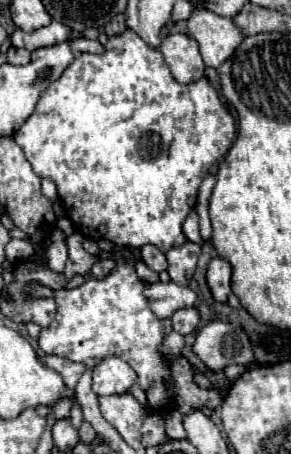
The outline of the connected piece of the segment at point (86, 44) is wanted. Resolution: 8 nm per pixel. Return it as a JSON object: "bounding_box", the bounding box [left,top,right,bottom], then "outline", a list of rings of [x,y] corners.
{"bounding_box":[70,38,104,54],"outline":[[[78,38],[78,40],[70,42],[70,48],[72,48],[74,54],[78,54],[78,52],[94,52],[94,54],[100,54],[104,50],[104,46],[98,40],[88,40],[88,38]]]}

